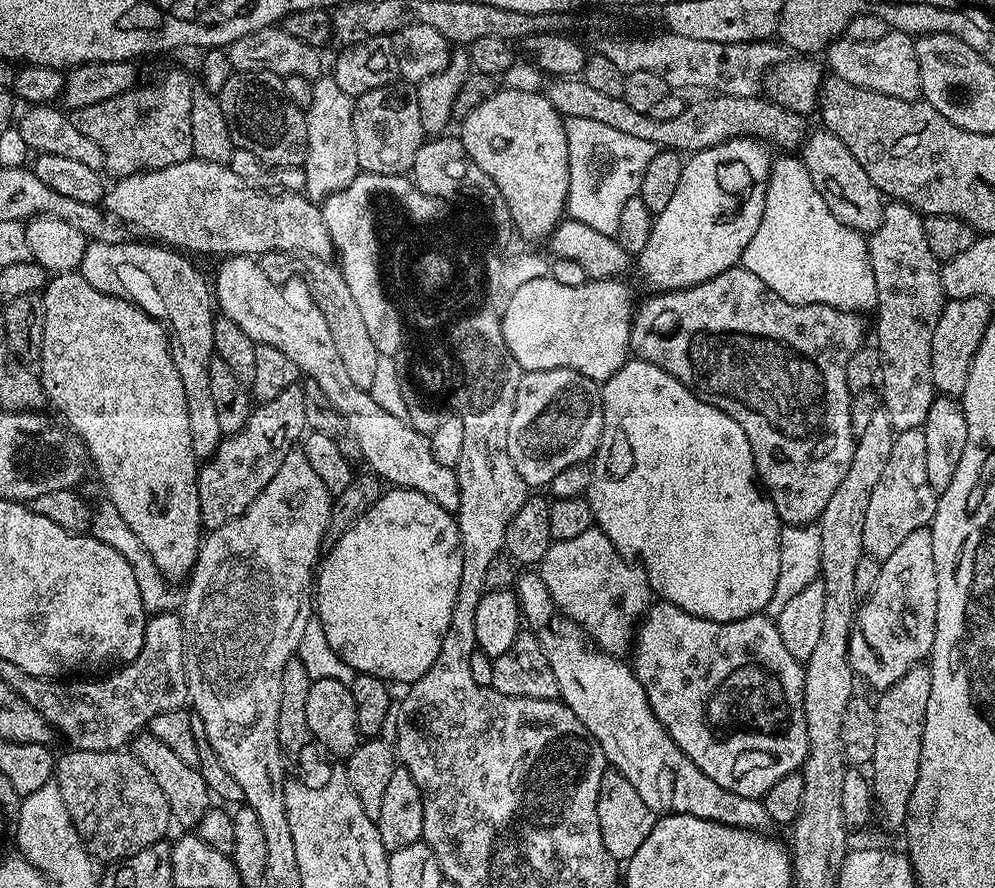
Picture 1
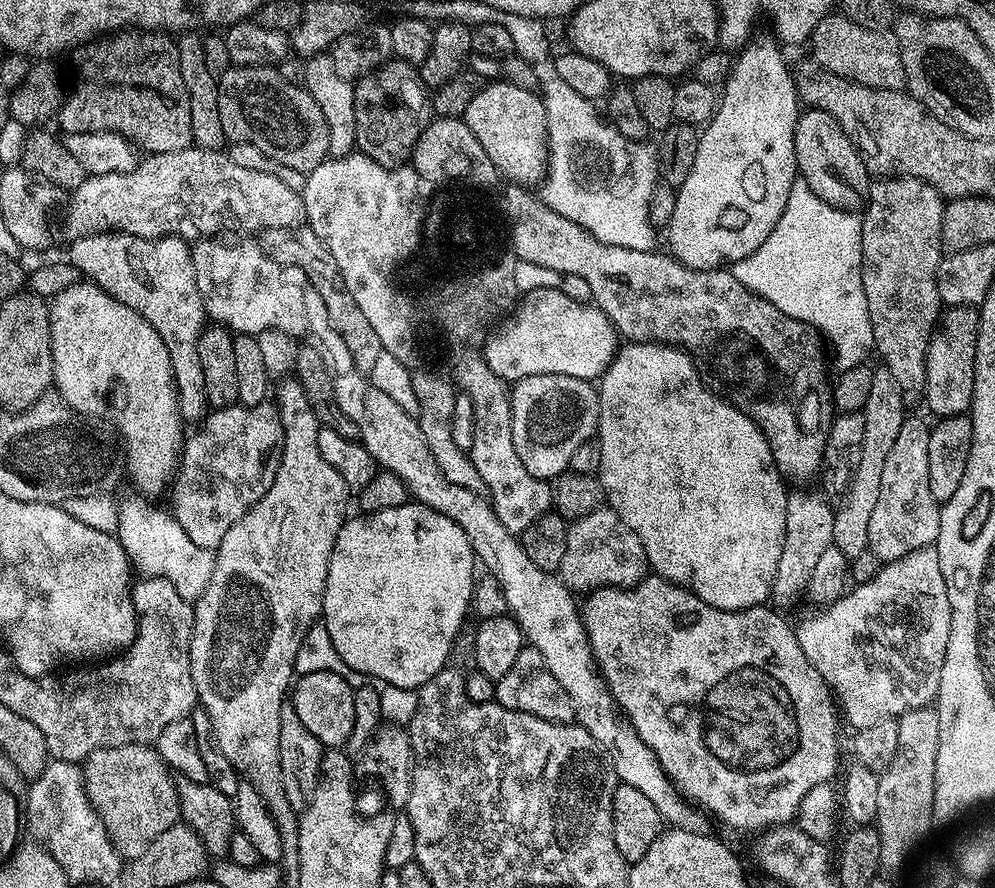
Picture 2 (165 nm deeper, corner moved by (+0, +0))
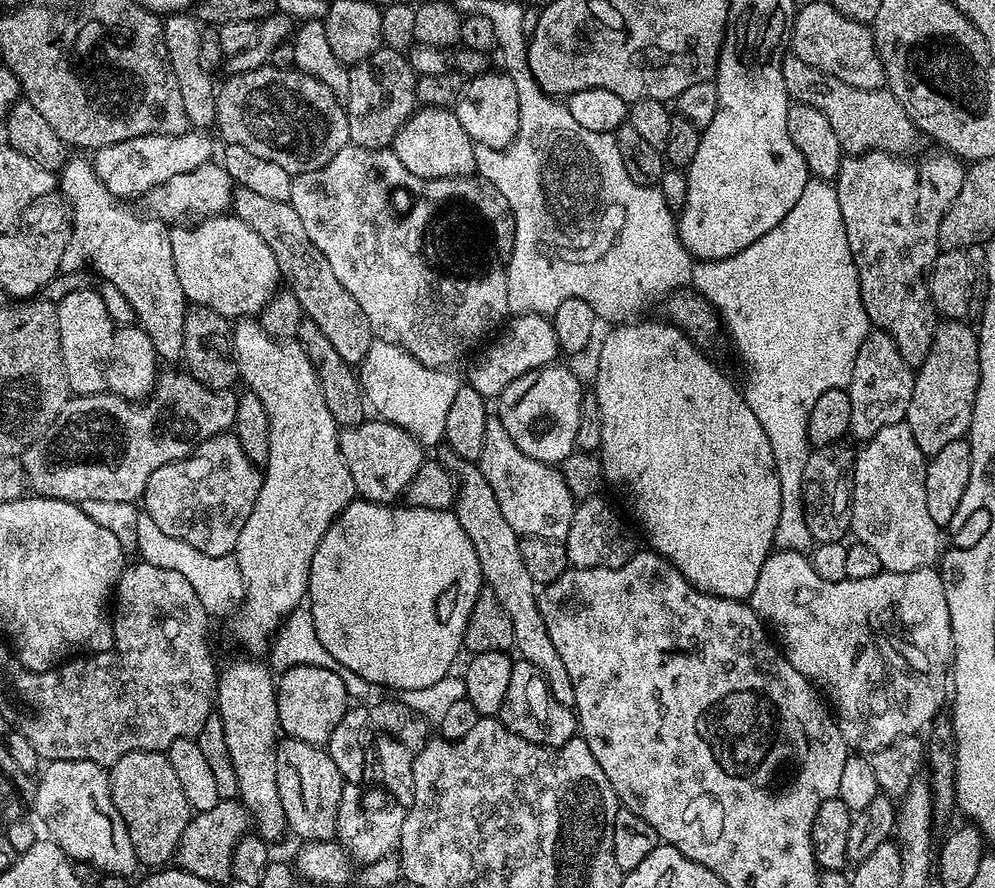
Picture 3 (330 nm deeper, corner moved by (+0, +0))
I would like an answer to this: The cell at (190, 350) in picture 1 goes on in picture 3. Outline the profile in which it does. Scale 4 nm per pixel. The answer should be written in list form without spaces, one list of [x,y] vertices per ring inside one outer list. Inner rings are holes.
[[[65,159],[58,173],[58,188],[66,197],[73,215],[70,242],[60,259],[60,272],[88,269],[101,281],[118,286],[133,307],[139,327],[144,329],[156,348],[157,357],[161,361],[179,361],[184,355],[186,310],[190,304],[178,283],[178,270],[174,270],[169,225],[155,218],[143,220],[127,212],[120,205],[123,203],[102,186],[87,159]]]

